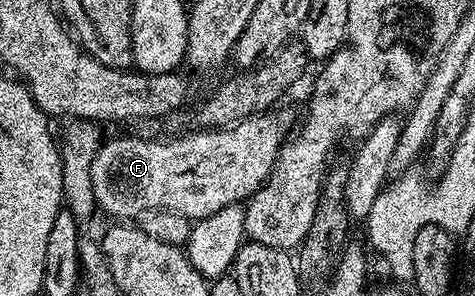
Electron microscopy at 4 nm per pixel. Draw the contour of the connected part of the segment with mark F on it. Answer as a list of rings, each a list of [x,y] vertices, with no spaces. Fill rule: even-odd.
[[[267,112],[259,117],[248,117],[242,121],[236,121],[233,125],[226,125],[219,129],[202,128],[200,131],[197,131],[201,133],[189,133],[186,137],[179,137],[175,141],[148,141],[145,137],[117,137],[114,141],[106,140],[101,148],[97,150],[95,159],[91,163],[91,187],[95,191],[98,210],[102,214],[110,213],[113,219],[133,219],[129,217],[137,216],[137,218],[140,218],[144,214],[159,209],[166,209],[190,219],[200,219],[215,215],[215,211],[223,211],[223,207],[228,205],[248,202],[249,198],[269,180],[269,175],[273,172],[273,166],[277,164],[287,140],[284,119],[273,116],[272,112]]]

